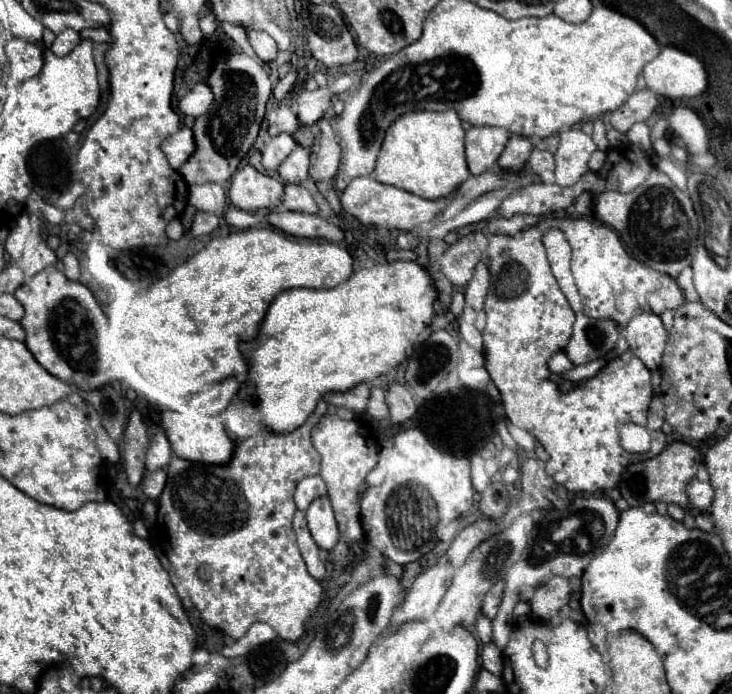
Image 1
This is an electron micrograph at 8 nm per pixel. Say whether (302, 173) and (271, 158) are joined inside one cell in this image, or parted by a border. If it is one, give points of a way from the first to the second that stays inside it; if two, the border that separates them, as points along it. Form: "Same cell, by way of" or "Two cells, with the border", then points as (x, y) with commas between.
Two cells, with the border (276, 172), (282, 161), (299, 144)

